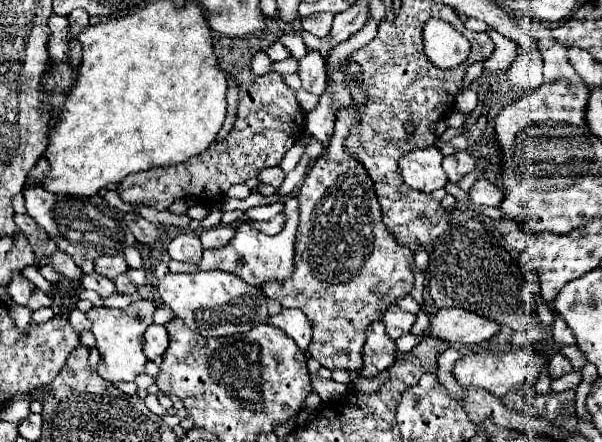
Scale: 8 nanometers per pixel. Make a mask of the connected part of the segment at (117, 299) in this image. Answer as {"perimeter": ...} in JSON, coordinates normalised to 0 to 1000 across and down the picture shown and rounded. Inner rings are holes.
{"perimeter":[[[229,661],[218,667],[201,667],[198,663],[189,663],[186,670],[171,674],[171,690],[183,697],[208,699],[219,683],[236,679],[236,672]]]}

